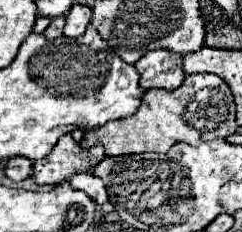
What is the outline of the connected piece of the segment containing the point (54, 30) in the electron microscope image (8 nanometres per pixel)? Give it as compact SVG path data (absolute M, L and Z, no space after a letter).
M56 17L56 19L52 19L52 23L46 27L46 31L44 31L44 37L46 39L56 39L56 37L60 37L62 35L62 27L64 27L64 17Z

